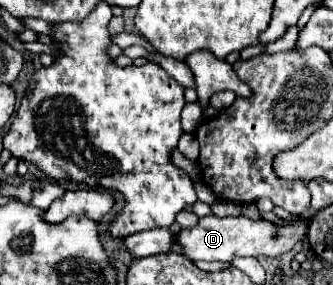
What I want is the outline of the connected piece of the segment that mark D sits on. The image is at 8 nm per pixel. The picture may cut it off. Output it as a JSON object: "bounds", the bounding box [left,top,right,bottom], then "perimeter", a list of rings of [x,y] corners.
{"bounds":[177,216,309,262],"perimeter":[[[205,216],[199,220],[197,226],[179,230],[177,242],[183,246],[185,256],[191,260],[207,260],[207,262],[231,262],[237,256],[267,256],[267,258],[279,258],[281,254],[293,250],[293,246],[301,240],[305,240],[309,228],[307,218],[299,218],[297,222],[289,224],[273,224],[267,220],[251,220],[247,216],[235,216],[235,218],[217,218],[217,216]]]}

